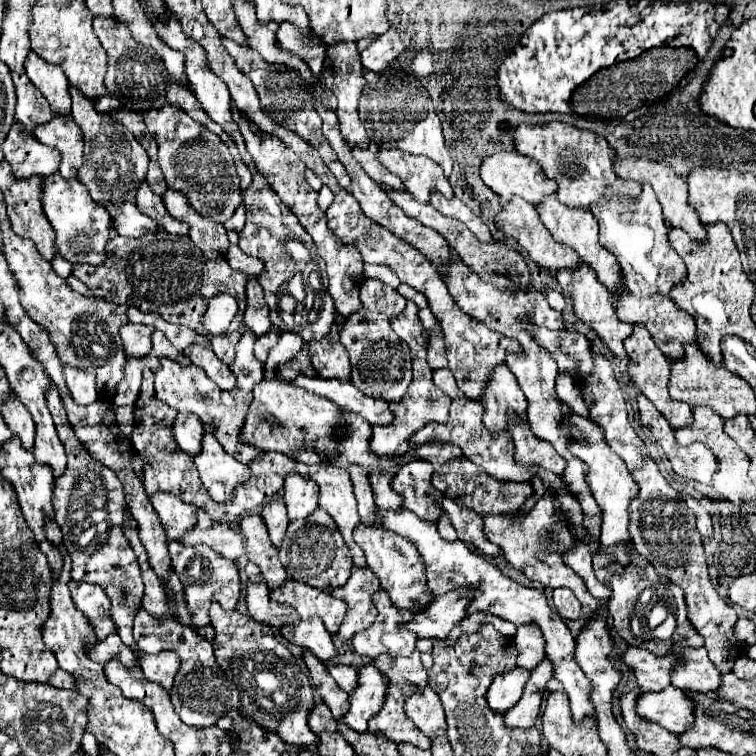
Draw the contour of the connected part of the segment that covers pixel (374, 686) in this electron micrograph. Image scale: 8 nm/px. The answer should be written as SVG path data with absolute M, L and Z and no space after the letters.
M366 663L358 675L358 687L350 693L350 709L342 717L354 731L364 733L370 717L374 717L386 699L386 675L380 675L376 665Z

